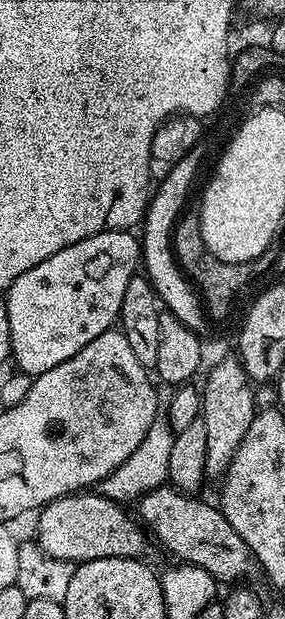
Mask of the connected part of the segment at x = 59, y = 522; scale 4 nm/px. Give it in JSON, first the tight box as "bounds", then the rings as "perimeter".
{"bounds":[37,491,147,563],"perimeter":[[[78,491],[70,493],[68,497],[57,497],[42,506],[38,512],[37,544],[49,556],[74,563],[94,561],[95,559],[111,559],[112,557],[140,558],[141,552],[145,549],[145,537],[147,541],[146,530],[132,516],[129,518],[121,509],[124,508],[118,502],[112,501],[110,497],[101,496],[100,492],[97,491]]]}

